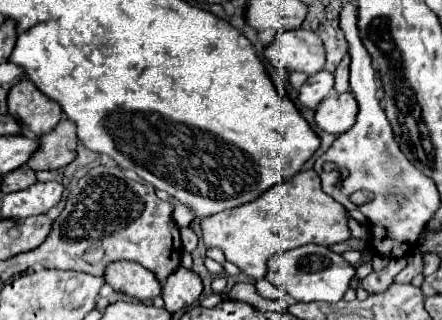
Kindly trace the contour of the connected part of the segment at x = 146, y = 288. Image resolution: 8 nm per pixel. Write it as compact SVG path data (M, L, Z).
M111 262L105 268L105 284L109 284L115 292L123 292L137 300L151 300L159 296L161 286L157 278L139 266L137 262Z

